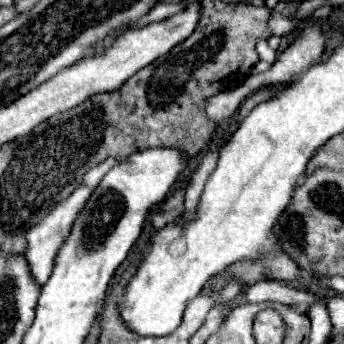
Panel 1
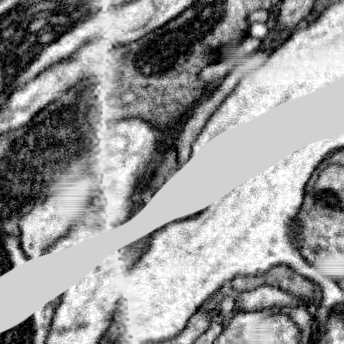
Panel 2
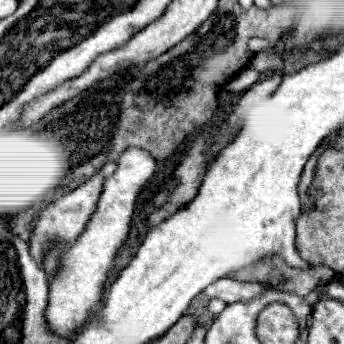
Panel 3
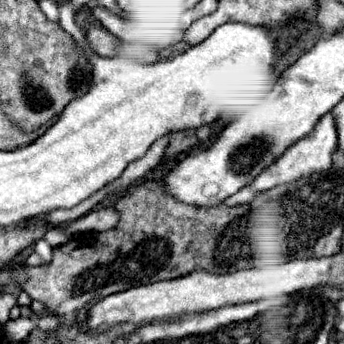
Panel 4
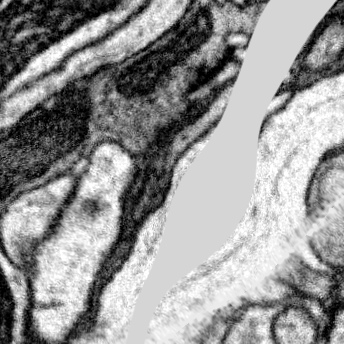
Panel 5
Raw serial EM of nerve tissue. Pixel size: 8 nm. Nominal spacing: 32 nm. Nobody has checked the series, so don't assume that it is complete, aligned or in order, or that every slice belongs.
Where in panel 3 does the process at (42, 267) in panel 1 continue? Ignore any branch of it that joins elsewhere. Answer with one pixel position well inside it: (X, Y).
(62, 222)

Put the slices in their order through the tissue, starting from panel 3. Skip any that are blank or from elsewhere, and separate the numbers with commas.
3, 5, 2, 4, 1

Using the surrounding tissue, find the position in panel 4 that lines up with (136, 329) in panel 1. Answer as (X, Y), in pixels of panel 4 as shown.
(259, 37)

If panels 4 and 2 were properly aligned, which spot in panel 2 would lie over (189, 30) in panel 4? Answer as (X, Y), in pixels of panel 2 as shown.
(210, 317)

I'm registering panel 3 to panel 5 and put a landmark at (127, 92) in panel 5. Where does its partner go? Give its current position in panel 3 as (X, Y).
(156, 98)

